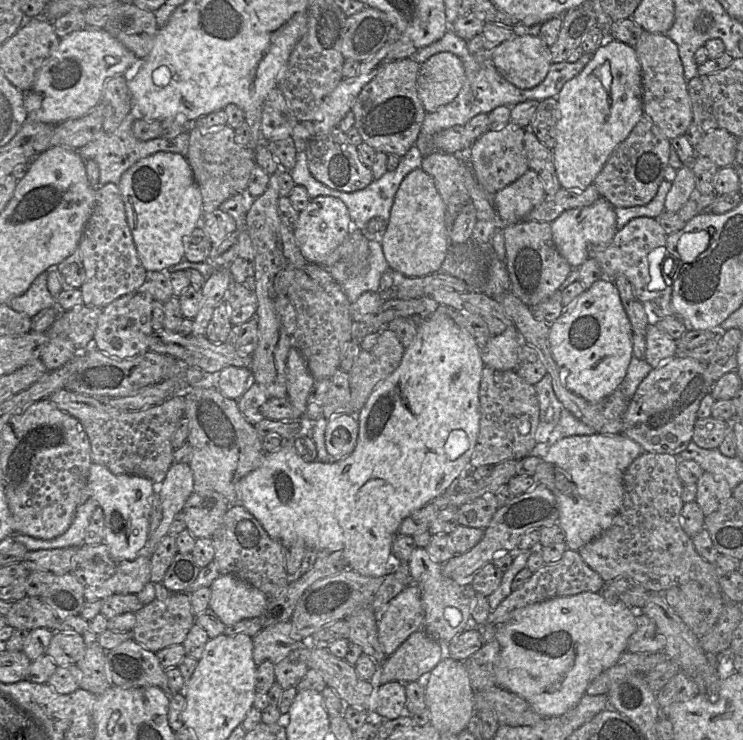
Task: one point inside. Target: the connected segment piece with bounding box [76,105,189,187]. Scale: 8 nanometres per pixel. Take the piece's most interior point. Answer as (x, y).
(115, 152)

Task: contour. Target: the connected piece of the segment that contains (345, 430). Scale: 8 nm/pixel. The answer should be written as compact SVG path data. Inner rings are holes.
M357 414L332 416L326 426L325 445L336 461L348 457L355 449L359 434Z

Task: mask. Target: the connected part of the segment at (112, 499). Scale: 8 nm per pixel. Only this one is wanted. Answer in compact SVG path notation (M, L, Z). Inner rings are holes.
M92 463L87 485L91 497L104 511L104 541L116 560L134 560L145 551L149 537L152 499L157 485L147 477L134 474L113 474L106 466Z

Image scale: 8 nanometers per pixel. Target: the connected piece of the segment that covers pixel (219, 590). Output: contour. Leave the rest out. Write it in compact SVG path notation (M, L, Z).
M231 574L219 575L210 588L209 607L226 626L234 625L244 619L259 618L268 605L268 598L261 590Z

